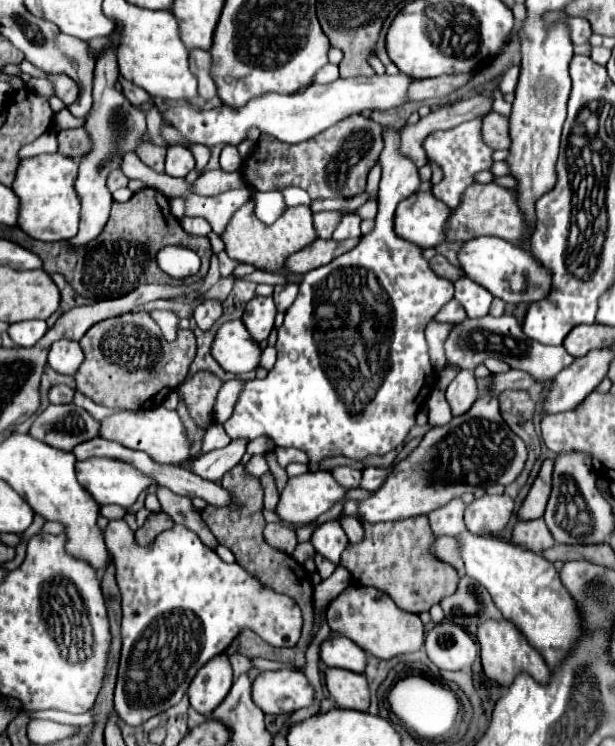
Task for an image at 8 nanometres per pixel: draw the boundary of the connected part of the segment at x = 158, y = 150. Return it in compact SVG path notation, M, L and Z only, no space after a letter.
M143 141L139 147L137 147L137 155L139 155L139 159L145 163L145 165L149 165L151 169L155 169L155 171L159 171L159 173L163 173L163 163L165 163L165 147L157 147L157 145L153 145L153 143L149 143L149 141Z

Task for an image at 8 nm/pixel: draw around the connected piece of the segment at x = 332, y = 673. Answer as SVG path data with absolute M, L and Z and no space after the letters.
M327 669L325 679L329 695L339 707L355 711L369 709L369 685L365 675L347 669Z

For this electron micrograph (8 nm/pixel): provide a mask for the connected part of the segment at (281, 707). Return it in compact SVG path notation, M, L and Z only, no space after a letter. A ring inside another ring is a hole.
M279 669L265 671L253 681L253 697L263 713L287 715L301 707L311 707L315 701L315 689L303 671Z

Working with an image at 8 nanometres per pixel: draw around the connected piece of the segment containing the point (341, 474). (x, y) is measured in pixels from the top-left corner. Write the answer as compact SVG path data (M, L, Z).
M339 465L339 467L335 467L335 469L331 469L331 473L333 473L333 477L339 481L339 483L343 483L347 489L351 489L351 487L355 487L357 483L359 483L359 469L353 469L353 467L343 467L343 465Z

